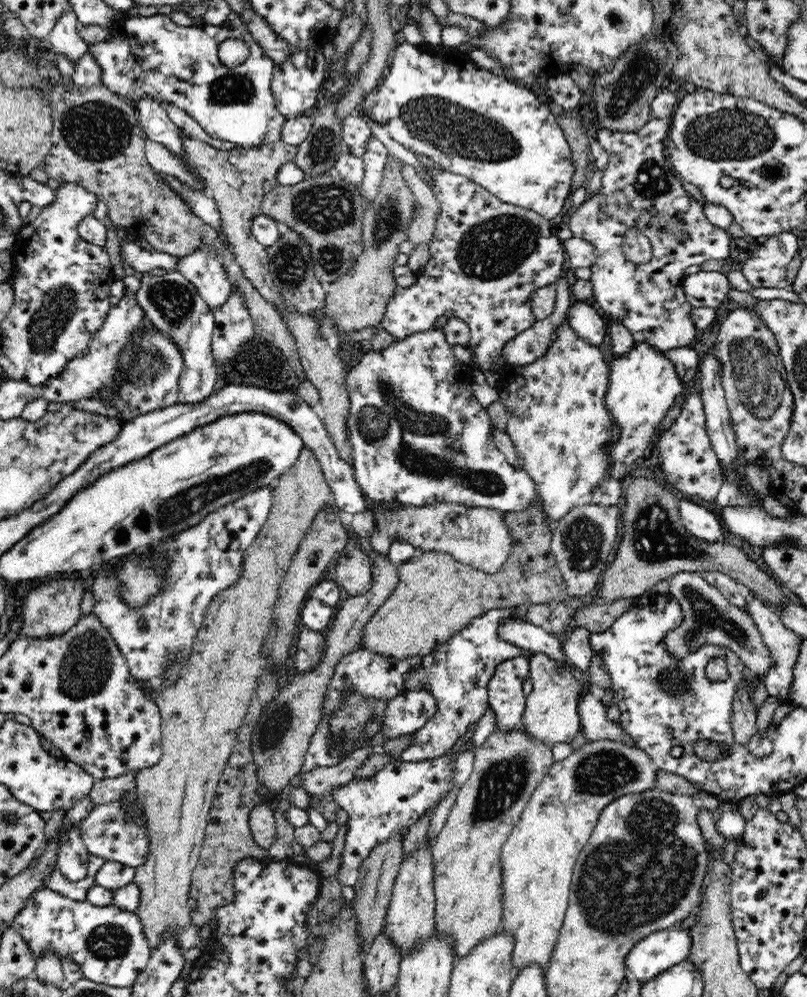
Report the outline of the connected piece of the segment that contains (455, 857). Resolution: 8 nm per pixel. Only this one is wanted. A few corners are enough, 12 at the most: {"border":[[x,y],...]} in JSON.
{"border":[[523,728],[475,750],[432,847],[456,959],[499,932],[501,852],[554,764]]}

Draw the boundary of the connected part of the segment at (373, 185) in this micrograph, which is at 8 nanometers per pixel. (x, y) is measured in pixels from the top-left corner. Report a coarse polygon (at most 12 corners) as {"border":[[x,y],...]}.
{"border":[[374,135],[363,158],[360,185],[367,204],[378,196],[388,150]]}

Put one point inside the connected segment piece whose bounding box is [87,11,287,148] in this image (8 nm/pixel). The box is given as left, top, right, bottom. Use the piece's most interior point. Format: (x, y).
(151, 56)

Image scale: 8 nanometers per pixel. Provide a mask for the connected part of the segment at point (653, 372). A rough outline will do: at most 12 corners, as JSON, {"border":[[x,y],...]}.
{"border":[[647,341],[611,362],[609,474],[643,456],[684,382]]}

